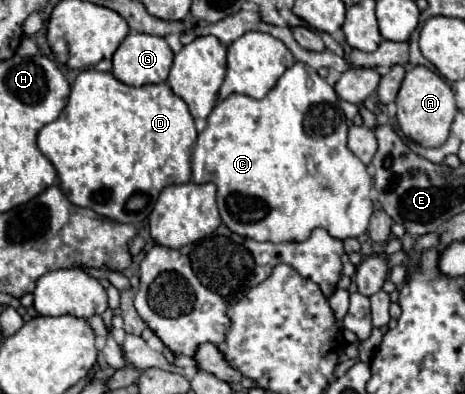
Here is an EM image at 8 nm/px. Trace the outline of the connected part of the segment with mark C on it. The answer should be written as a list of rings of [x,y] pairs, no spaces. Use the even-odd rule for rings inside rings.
[[[296,63],[294,67],[284,71],[284,75],[278,79],[278,83],[270,89],[270,93],[264,99],[252,99],[246,95],[230,95],[228,99],[220,101],[212,109],[212,113],[208,117],[208,127],[202,131],[202,135],[198,135],[198,141],[192,149],[191,181],[196,184],[212,182],[216,185],[220,217],[228,229],[232,229],[234,233],[238,233],[242,237],[252,237],[256,241],[276,241],[276,243],[306,241],[310,237],[312,229],[318,229],[318,227],[326,229],[334,239],[340,239],[340,241],[348,239],[348,237],[360,237],[368,229],[368,221],[372,215],[372,199],[370,199],[372,181],[368,177],[366,165],[348,149],[346,135],[348,135],[348,125],[346,125],[344,111],[338,109],[338,95],[334,91],[334,87],[330,87],[318,73],[308,73],[302,63]],[[312,107],[314,107],[314,125],[304,125],[304,119],[312,111]]]

